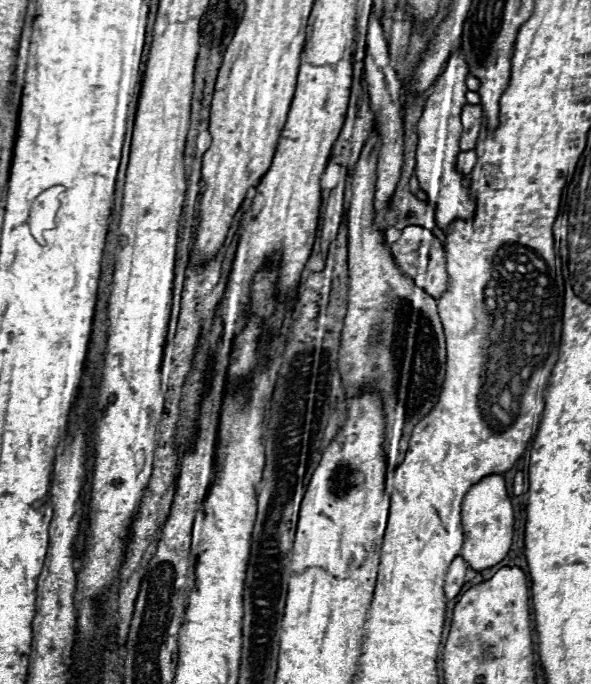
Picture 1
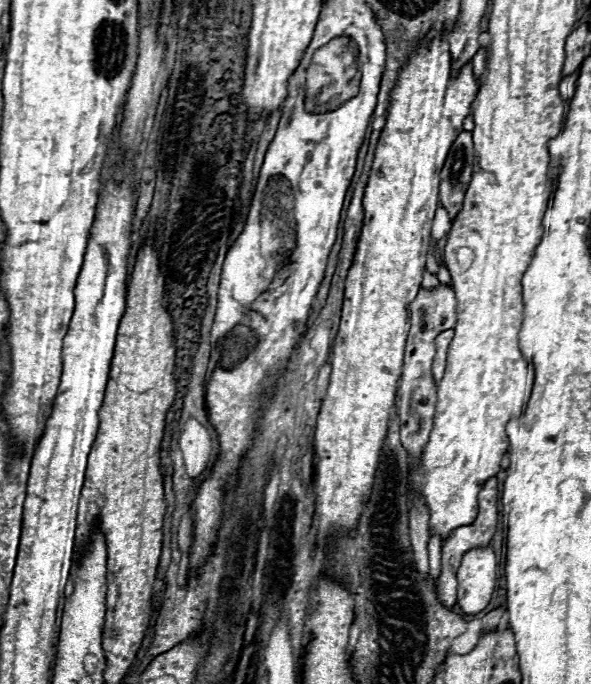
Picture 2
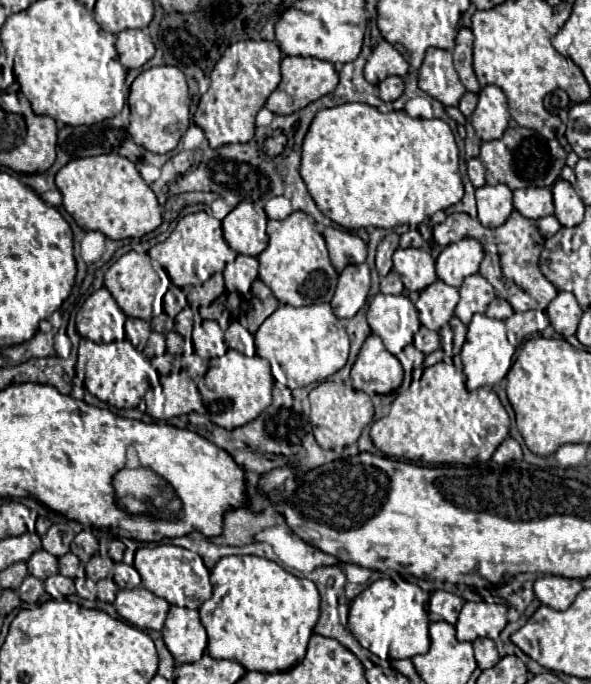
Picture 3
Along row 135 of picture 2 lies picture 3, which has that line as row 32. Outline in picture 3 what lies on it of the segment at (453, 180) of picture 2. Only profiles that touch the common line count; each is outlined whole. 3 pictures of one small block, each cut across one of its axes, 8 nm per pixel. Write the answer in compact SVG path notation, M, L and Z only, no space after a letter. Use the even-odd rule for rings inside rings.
M462 28L456 36L456 48L452 50L454 54L454 66L456 66L456 72L464 84L464 88L472 94L478 94L480 92L480 84L476 80L476 74L474 74L474 68L472 68L472 30L468 28Z

